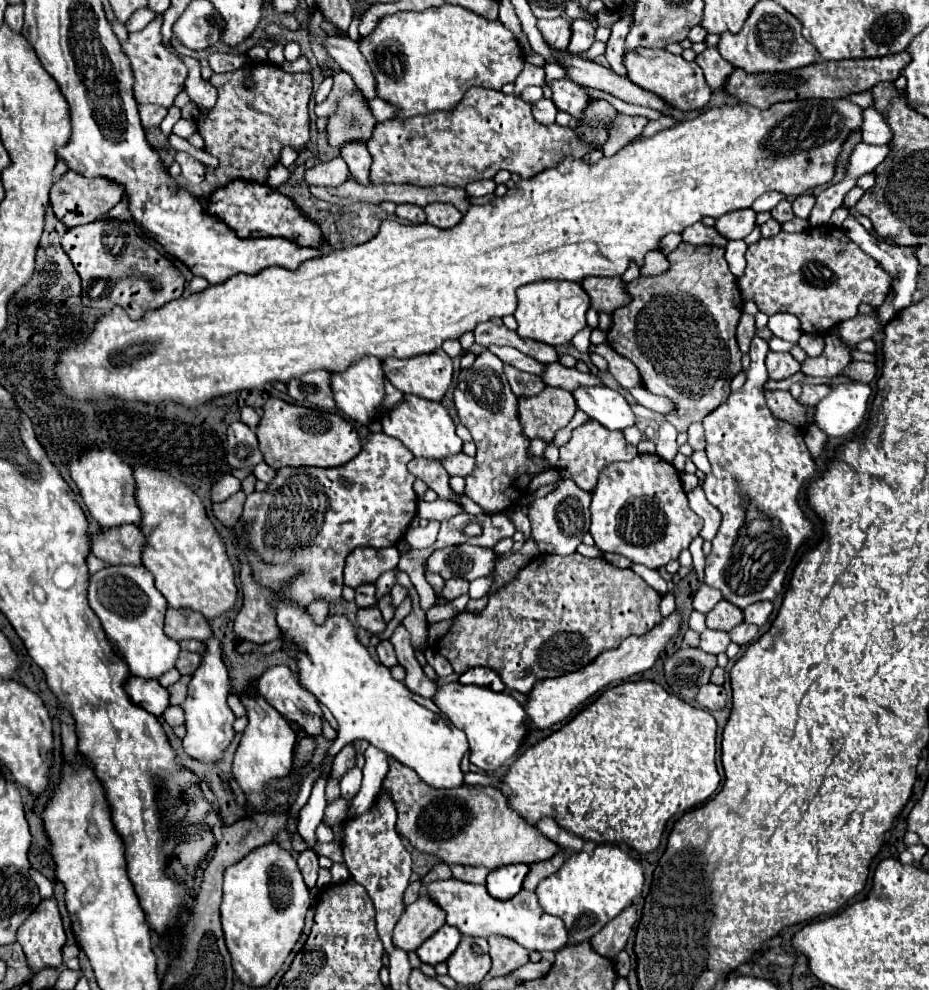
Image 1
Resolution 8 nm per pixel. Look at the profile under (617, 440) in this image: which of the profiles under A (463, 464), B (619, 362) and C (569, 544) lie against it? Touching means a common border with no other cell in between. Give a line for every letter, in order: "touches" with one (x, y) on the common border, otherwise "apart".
A: apart
B: apart
C: touches (577, 484)

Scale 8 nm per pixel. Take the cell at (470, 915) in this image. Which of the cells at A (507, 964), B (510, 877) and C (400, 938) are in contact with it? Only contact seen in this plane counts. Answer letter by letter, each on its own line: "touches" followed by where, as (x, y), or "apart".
A: touches (510, 939)
B: touches (502, 899)
C: touches (436, 903)

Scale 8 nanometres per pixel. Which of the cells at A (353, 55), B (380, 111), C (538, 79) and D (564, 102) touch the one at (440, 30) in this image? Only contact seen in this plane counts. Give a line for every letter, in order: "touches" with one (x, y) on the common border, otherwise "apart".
A: touches (369, 66)
B: touches (388, 103)
C: touches (519, 73)
D: apart

